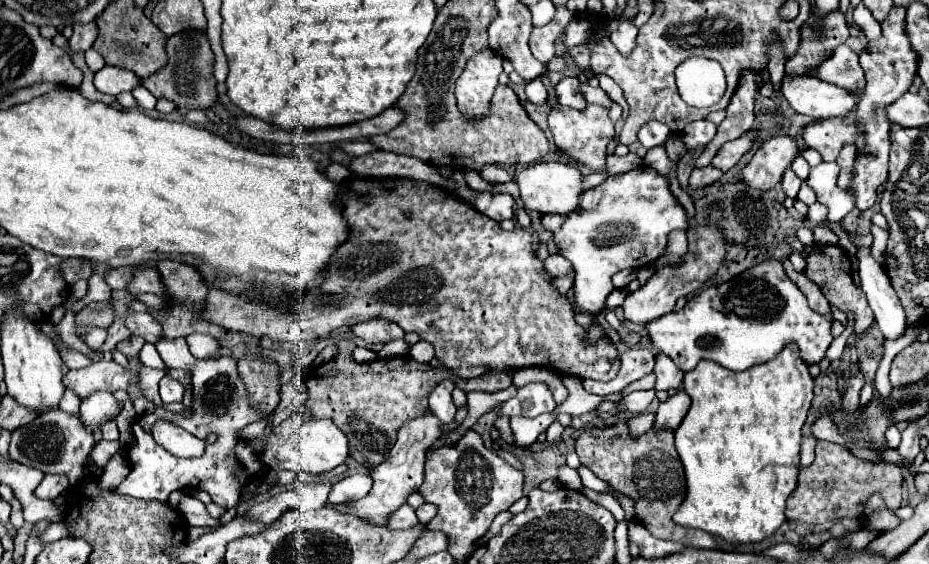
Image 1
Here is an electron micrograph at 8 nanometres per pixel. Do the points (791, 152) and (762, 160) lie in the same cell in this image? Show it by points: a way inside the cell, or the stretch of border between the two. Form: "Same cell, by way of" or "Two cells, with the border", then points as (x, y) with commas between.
Same cell, by way of (776, 156)

